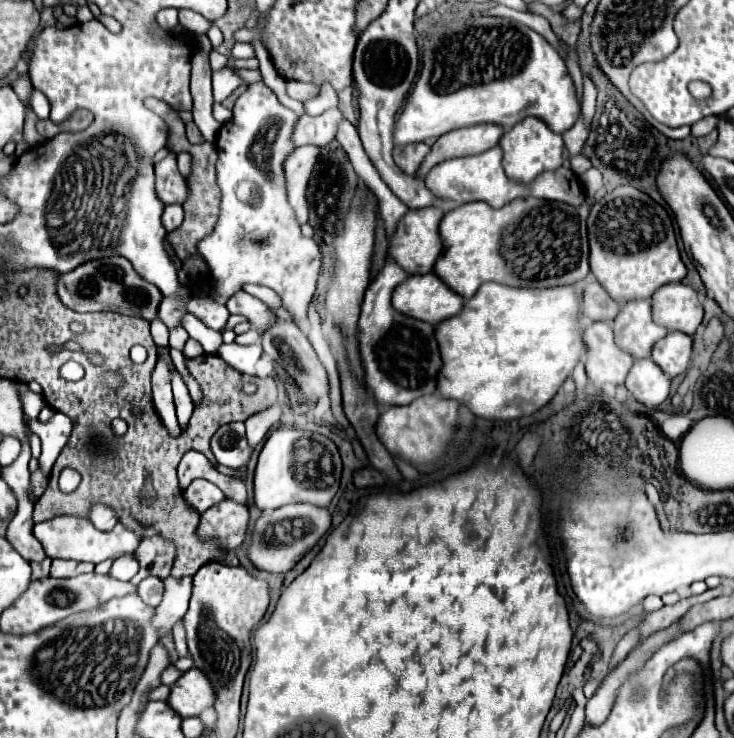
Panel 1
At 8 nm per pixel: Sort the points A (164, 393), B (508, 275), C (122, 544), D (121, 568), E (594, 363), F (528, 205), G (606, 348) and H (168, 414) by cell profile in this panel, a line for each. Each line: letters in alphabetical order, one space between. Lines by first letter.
A H
B F
C
D
E G

